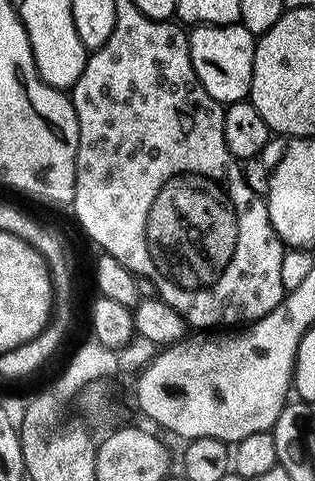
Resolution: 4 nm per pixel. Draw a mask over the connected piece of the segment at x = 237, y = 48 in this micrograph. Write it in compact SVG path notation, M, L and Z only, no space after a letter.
M239 24L236 26L195 26L189 31L188 37L192 68L196 72L200 84L204 84L204 92L208 92L208 96L212 96L216 101L223 104L243 101L249 95L252 84L256 36L252 32L248 32L248 28Z

